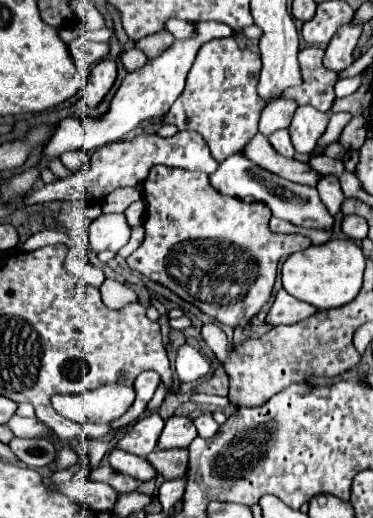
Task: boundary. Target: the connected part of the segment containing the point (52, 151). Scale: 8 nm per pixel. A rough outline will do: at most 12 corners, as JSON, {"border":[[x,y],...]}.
{"border":[[194,24],[162,56],[128,72],[106,116],[62,120],[44,148],[100,148],[164,116],[204,42],[232,36]]}

